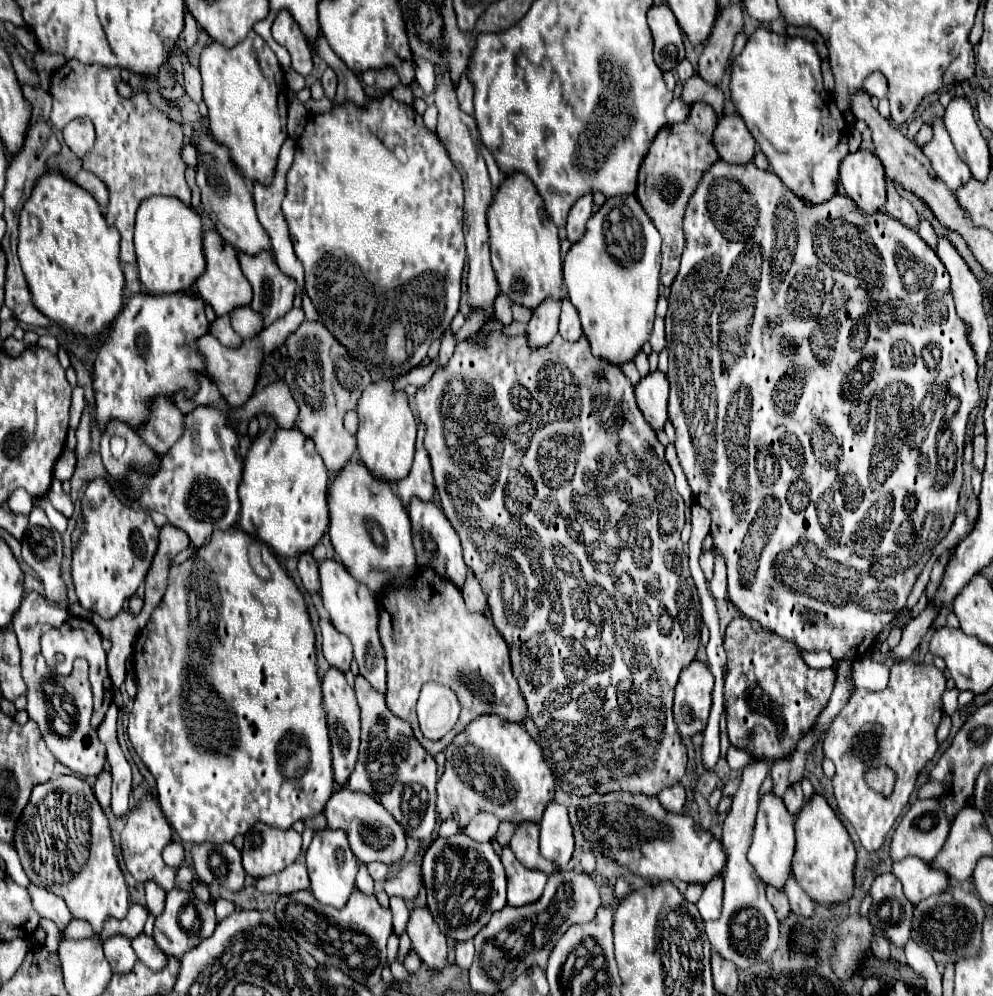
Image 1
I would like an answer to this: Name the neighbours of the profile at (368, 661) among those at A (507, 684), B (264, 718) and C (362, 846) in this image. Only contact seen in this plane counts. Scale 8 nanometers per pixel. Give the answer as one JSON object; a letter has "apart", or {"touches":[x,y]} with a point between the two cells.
{"A":{"touches":[382,646]},"B":"apart","C":"apart"}

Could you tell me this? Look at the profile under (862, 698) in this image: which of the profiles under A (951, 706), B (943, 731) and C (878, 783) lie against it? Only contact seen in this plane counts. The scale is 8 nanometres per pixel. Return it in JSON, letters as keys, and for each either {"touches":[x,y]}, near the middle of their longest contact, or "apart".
{"A":{"touches":[942,700]},"B":{"touches":[936,730]},"C":{"touches":[874,789]}}

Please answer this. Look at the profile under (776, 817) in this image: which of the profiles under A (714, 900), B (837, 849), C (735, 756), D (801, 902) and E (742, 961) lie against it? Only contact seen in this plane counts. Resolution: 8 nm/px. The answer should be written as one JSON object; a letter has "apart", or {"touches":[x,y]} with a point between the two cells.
{"A":"apart","B":{"touches":[794,846]},"C":"apart","D":{"touches":[785,882]},"E":{"touches":[750,845]}}

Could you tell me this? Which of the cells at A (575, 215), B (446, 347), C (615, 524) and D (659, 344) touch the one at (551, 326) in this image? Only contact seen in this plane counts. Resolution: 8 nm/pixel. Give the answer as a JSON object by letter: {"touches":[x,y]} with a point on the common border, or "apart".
{"A":"apart","B":"apart","C":{"touches":[538,347]},"D":"apart"}

